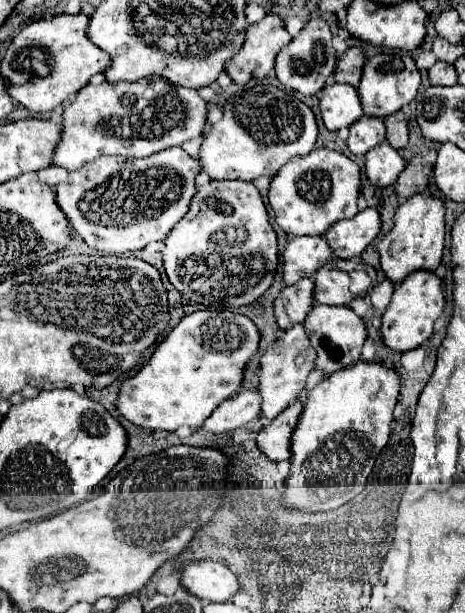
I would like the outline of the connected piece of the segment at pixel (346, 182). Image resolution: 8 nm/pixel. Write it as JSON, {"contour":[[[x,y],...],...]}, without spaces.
{"contour":[[[312,149],[308,155],[294,157],[290,163],[286,163],[274,177],[268,189],[268,205],[272,207],[276,215],[276,223],[288,233],[288,235],[324,235],[330,225],[334,225],[340,219],[350,219],[358,213],[356,199],[360,195],[360,169],[358,165],[348,159],[346,155],[332,151],[332,149]]]}

